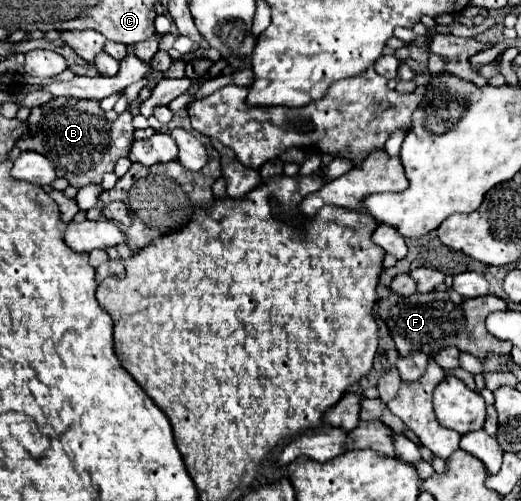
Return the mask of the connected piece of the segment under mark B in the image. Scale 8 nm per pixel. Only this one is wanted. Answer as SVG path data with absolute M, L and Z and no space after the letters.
M54 97L50 105L32 109L28 123L30 123L28 137L24 137L24 141L18 141L16 145L22 151L36 151L48 157L58 177L68 179L68 183L78 189L90 183L102 183L102 175L114 171L116 161L120 157L126 157L134 143L130 111L124 111L120 119L112 123L104 117L104 111L94 99Z

